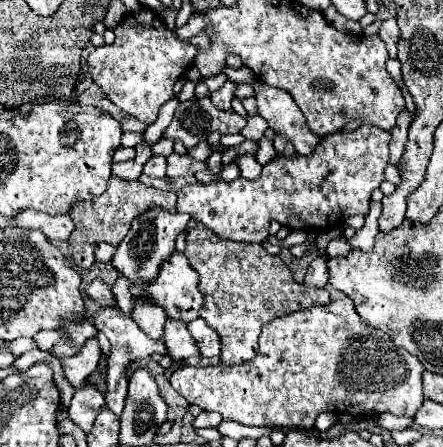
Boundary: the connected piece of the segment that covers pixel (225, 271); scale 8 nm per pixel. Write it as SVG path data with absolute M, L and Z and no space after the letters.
M196 223L186 237L186 257L190 267L198 273L198 289L204 295L204 303L200 307L200 317L218 333L220 337L220 359L226 365L238 365L242 361L250 361L258 353L258 331L262 325L276 317L284 317L295 311L310 309L314 305L328 305L328 291L312 291L304 289L304 285L294 283L292 273L278 255L270 255L262 245L244 245L218 237L204 223Z

